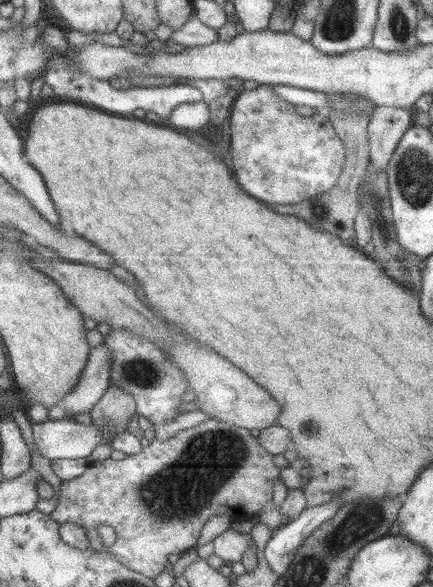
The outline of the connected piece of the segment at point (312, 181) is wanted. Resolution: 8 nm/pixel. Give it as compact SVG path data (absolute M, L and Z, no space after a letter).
M259 84L258 87L253 90L241 90L240 94L235 97L233 107L231 108L229 126L231 132L230 153L232 154L232 164L236 170L234 177L237 179L238 184L244 189L244 192L248 192L248 194L250 194L252 198L256 198L256 200L264 201L267 204L268 202L280 205L298 204L300 201L328 192L328 190L337 183L345 163L345 146L342 139L338 136L338 133L335 131L329 119L329 115L323 115L317 111L308 112L301 110L295 104L282 99L272 88L273 85Z

